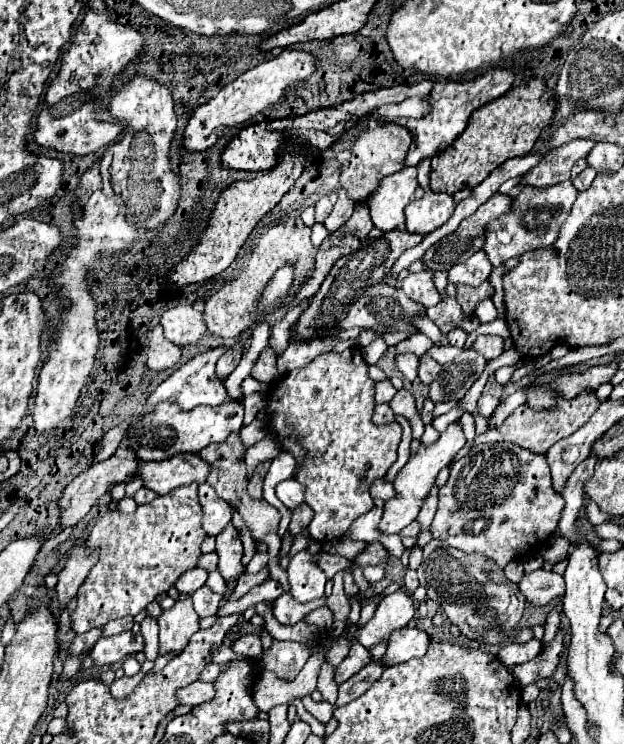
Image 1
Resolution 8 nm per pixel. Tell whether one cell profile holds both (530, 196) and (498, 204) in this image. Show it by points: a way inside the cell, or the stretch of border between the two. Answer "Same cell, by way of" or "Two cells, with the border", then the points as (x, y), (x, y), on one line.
Two cells, with the border (482, 250), (485, 242), (485, 227), (493, 219), (497, 219), (497, 217), (509, 212), (512, 198)

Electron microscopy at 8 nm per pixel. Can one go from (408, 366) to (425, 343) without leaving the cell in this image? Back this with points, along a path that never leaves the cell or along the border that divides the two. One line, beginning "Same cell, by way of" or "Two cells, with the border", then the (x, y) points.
Two cells, with the border (396, 354), (406, 353), (407, 351), (409, 351), (410, 353), (414, 353), (414, 355), (417, 355), (418, 358)

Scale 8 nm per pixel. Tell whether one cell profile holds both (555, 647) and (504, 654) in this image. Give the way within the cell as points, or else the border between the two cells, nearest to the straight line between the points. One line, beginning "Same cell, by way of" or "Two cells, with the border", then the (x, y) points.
Two cells, with the border (508, 668), (516, 664), (527, 663), (527, 661), (531, 661), (531, 659), (538, 657), (540, 650), (544, 648), (544, 646)

